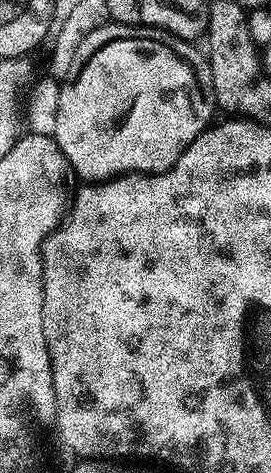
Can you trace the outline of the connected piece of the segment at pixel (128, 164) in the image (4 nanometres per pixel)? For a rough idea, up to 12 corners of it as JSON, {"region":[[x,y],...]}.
{"region":[[107,22],[59,84],[83,181],[159,175],[217,115],[194,42]]}

